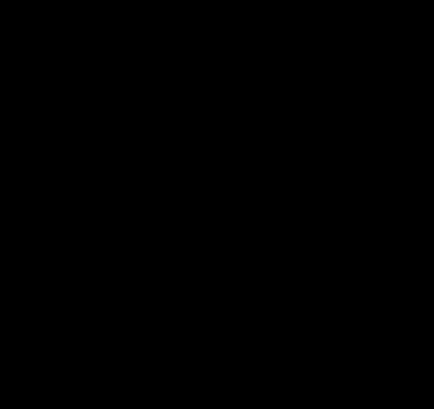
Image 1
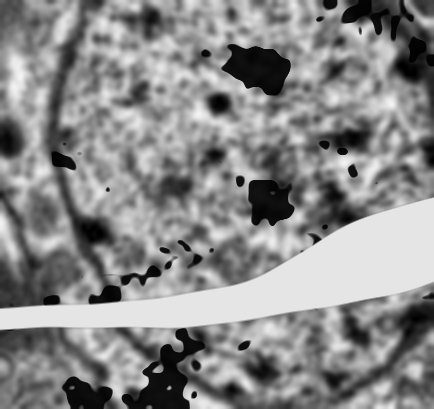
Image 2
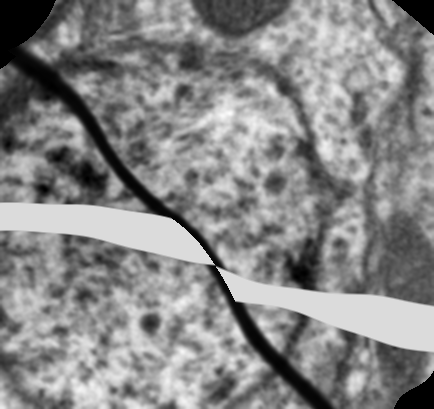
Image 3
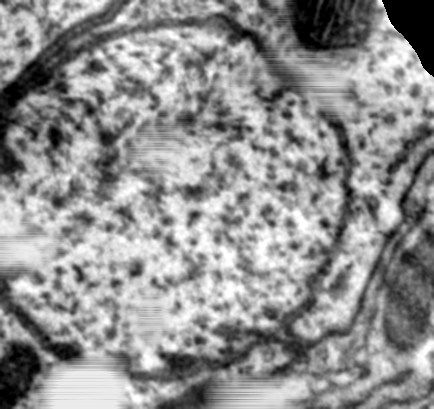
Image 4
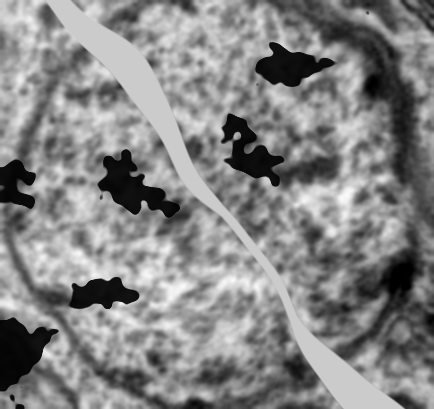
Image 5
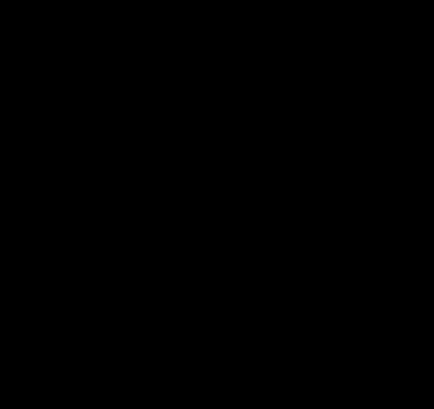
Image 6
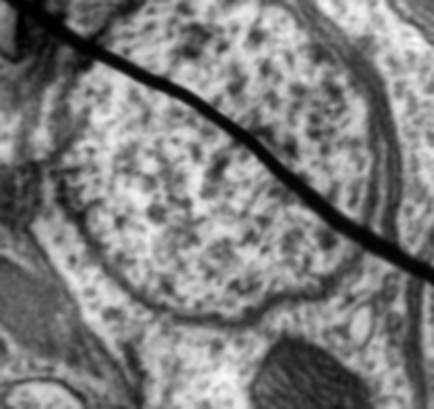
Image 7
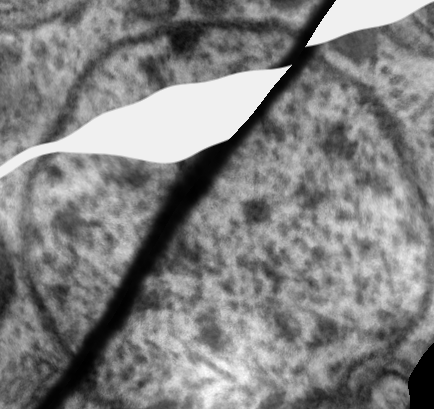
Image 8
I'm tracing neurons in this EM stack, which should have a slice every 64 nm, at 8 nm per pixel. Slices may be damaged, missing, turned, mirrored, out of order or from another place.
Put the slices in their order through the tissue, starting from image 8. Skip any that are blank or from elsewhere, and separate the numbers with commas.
8, 2, 5, 3, 4, 7

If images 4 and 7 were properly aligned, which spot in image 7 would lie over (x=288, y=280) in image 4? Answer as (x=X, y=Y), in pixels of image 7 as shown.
(x=92, y=199)

